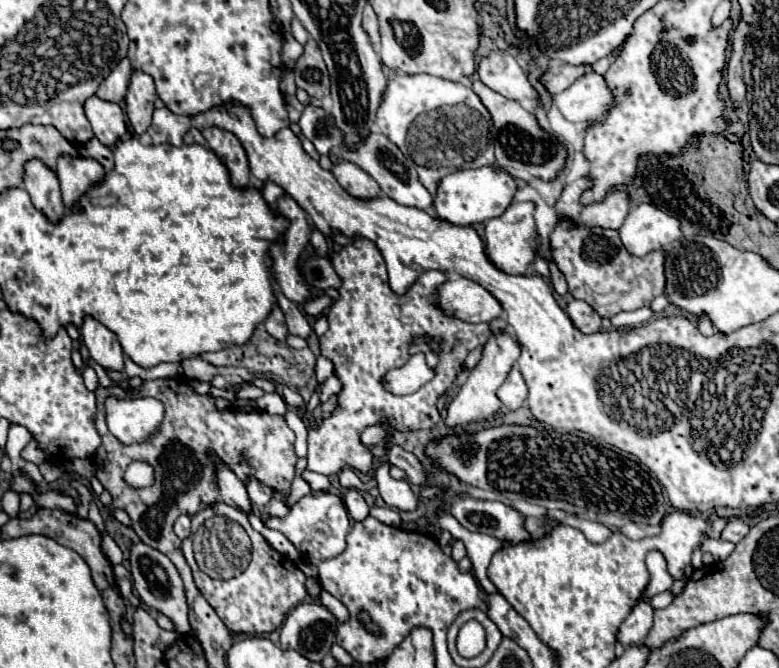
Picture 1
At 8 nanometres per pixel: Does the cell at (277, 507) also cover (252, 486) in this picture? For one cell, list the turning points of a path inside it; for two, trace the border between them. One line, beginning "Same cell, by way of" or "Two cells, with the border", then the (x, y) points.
Two cells, with the border (263, 508), (267, 506), (269, 500), (271, 500), (271, 498), (273, 497), (273, 491)

